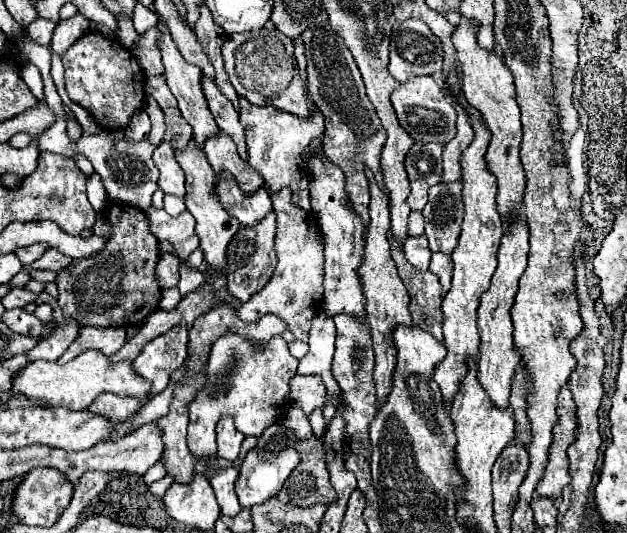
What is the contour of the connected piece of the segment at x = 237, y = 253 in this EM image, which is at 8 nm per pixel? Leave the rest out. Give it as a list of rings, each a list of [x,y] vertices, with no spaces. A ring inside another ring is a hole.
[[[270,211],[258,225],[240,227],[228,245],[228,253],[226,253],[228,291],[232,295],[236,295],[242,303],[248,301],[256,291],[260,291],[270,281],[270,277],[274,273],[274,267],[278,261],[276,251],[274,251],[274,237],[276,237],[276,213]]]

